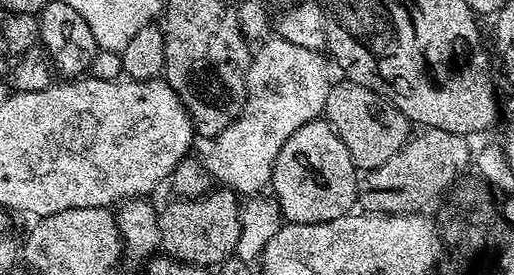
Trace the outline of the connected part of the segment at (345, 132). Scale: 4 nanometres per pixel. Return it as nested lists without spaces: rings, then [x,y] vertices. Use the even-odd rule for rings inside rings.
[[[345,77],[339,80],[331,84],[323,114],[326,121],[333,125],[334,132],[344,141],[355,167],[365,173],[384,165],[384,161],[389,161],[391,157],[396,157],[396,153],[400,153],[411,136],[412,125],[378,91]]]

